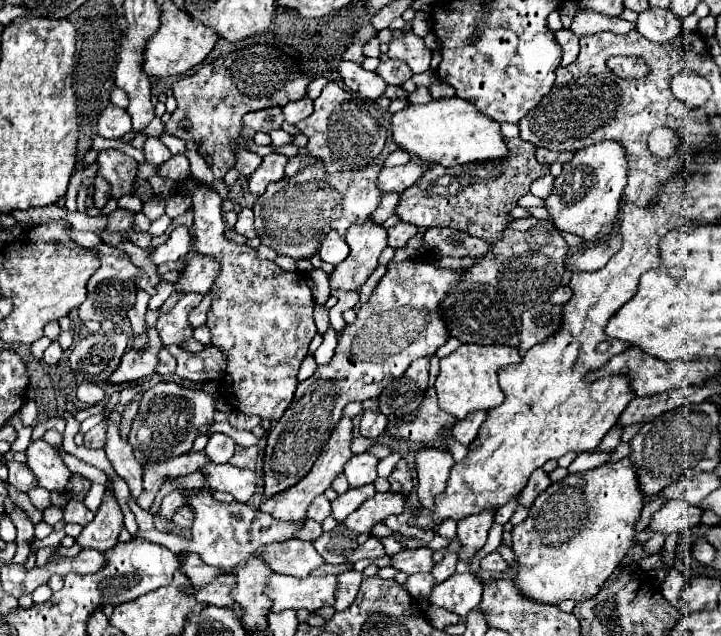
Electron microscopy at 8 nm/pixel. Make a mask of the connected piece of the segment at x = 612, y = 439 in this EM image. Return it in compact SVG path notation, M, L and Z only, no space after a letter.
M617 423L613 426L603 438L601 444L596 448L600 451L611 451L615 450L617 445L621 442L620 438L622 435L623 428Z

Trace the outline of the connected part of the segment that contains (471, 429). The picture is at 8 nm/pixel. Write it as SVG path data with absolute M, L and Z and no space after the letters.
M475 411L475 415L467 415L467 419L459 421L455 425L455 429L453 429L455 441L459 441L459 443L463 443L467 447L477 437L477 433L479 433L481 425L485 423L485 419L487 419L485 411Z

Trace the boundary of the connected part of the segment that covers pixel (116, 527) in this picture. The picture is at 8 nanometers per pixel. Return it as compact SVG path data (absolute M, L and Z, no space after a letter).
M109 479L109 487L105 489L105 497L95 513L95 519L75 539L81 547L107 551L117 543L117 537L123 525L123 515L111 487L113 487L113 481Z

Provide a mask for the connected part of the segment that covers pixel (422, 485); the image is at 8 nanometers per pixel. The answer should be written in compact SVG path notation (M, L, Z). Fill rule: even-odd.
M421 449L417 455L417 477L419 477L419 503L423 507L435 507L437 493L443 491L449 469L453 467L453 457L439 449Z

